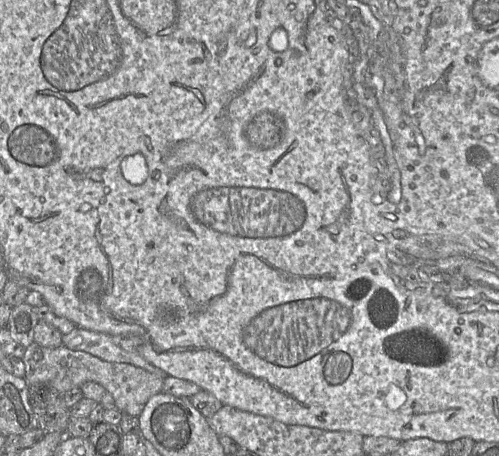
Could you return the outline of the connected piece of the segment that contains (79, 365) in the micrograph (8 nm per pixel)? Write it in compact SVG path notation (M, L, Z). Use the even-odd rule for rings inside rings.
M36 342L29 345L23 357L25 379L30 384L49 384L61 394L80 388L85 382L102 385L114 398L116 408L123 414L138 417L147 401L162 391L163 378L128 363L104 361L85 351L71 350L64 345L43 347Z

